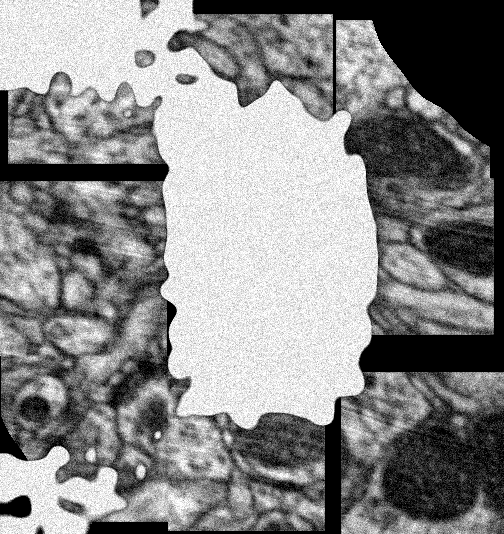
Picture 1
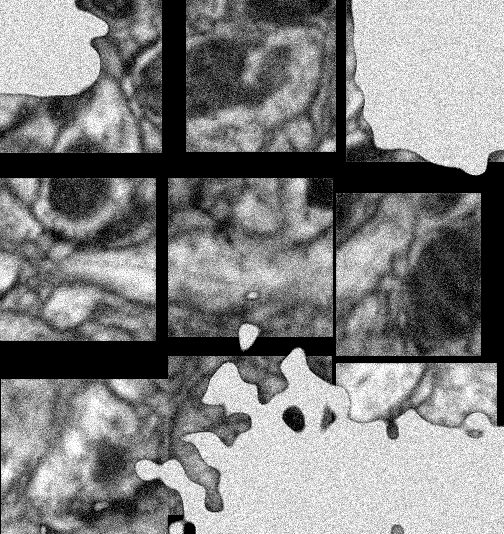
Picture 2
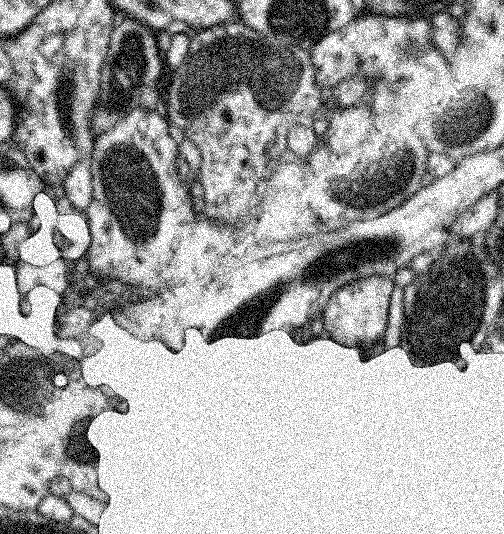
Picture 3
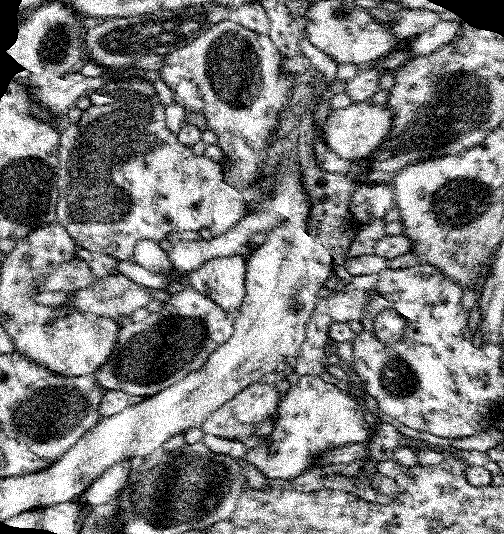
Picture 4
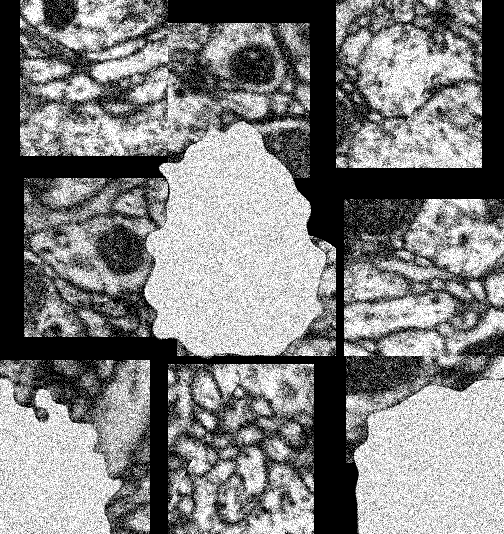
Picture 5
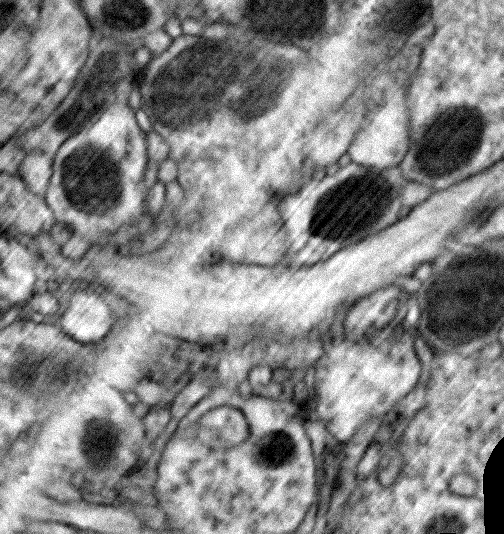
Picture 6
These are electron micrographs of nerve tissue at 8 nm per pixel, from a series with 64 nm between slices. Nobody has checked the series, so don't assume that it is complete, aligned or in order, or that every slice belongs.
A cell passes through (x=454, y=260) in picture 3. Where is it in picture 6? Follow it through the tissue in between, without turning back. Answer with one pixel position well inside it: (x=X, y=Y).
(x=463, y=305)

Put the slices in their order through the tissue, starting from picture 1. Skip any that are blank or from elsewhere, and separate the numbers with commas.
1, 5, 2, 6, 4, 3

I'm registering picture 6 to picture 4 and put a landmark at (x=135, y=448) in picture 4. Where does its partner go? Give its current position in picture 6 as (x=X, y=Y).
(x=447, y=238)

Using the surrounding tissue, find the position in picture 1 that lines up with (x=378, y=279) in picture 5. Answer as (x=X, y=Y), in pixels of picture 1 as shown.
(x=462, y=384)

